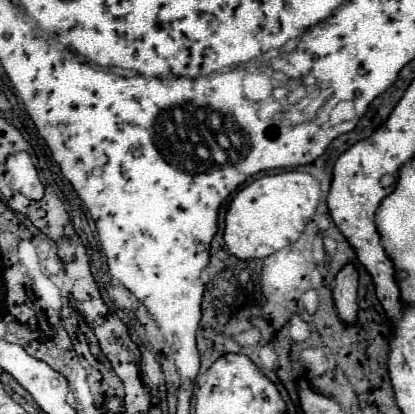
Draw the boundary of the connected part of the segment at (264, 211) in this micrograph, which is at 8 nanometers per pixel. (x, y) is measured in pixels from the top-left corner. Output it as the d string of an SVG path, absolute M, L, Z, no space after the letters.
M287 170L281 174L265 174L241 188L227 206L223 240L227 250L239 260L267 258L277 250L297 242L305 230L307 220L313 216L319 204L319 182L299 170Z

